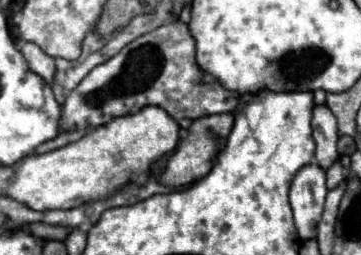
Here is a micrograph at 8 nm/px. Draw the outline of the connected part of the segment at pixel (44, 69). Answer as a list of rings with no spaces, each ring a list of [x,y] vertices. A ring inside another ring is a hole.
[[[17,39],[17,47],[25,55],[31,71],[35,71],[37,75],[41,75],[47,83],[51,83],[51,79],[53,79],[53,75],[57,71],[53,57],[45,55],[35,43],[25,43],[23,39]]]

